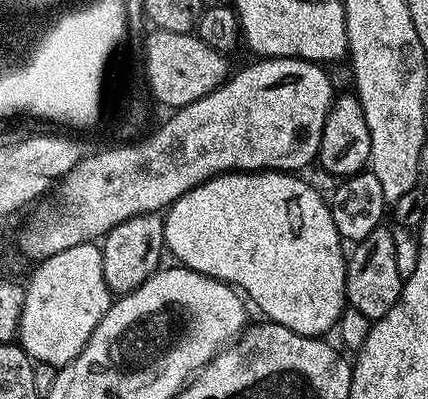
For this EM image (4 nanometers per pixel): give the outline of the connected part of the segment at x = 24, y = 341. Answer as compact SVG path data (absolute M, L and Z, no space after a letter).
M82 242L73 248L65 248L65 252L42 259L36 266L39 267L32 272L31 279L25 282L25 304L21 308L17 342L27 357L35 362L56 368L68 366L83 351L89 336L93 336L93 328L101 324L101 316L105 316L113 301L112 292L105 284L103 251L95 242Z

